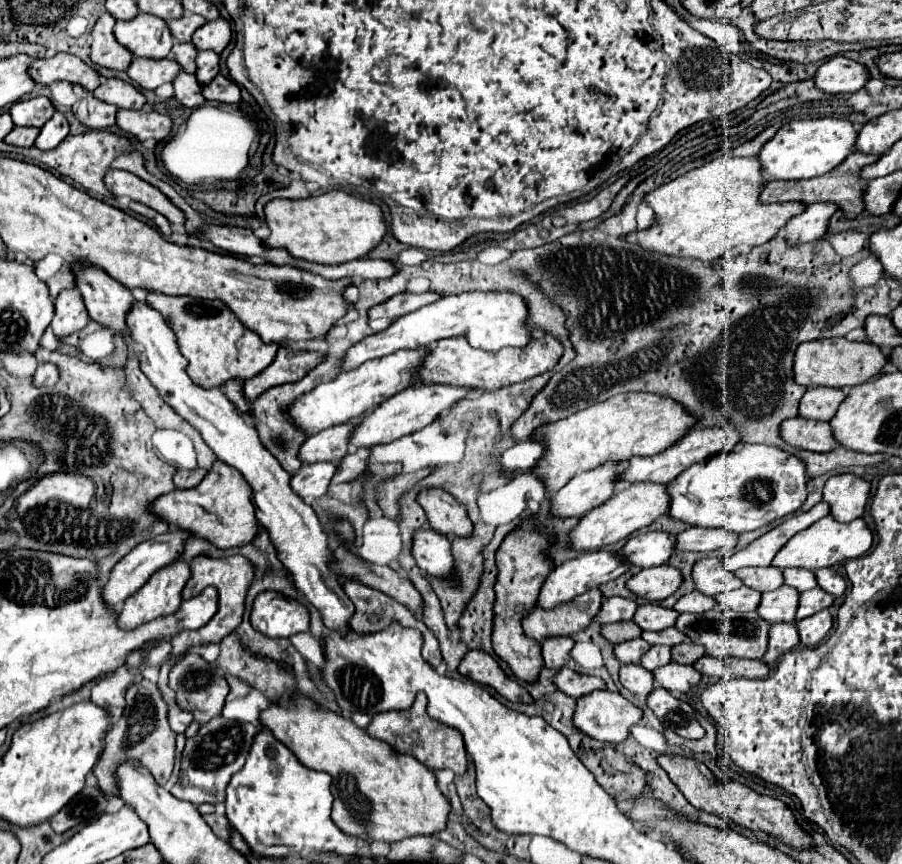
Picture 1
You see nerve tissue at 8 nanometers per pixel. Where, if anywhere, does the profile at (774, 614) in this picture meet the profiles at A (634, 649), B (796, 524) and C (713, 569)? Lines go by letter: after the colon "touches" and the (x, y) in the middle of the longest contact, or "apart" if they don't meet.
A: apart
B: apart
C: apart

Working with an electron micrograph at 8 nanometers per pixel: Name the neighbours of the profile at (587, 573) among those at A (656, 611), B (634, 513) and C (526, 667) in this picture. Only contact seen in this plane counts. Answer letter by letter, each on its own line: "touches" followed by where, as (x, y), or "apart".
A: apart
B: touches (591, 550)
C: touches (541, 586)

